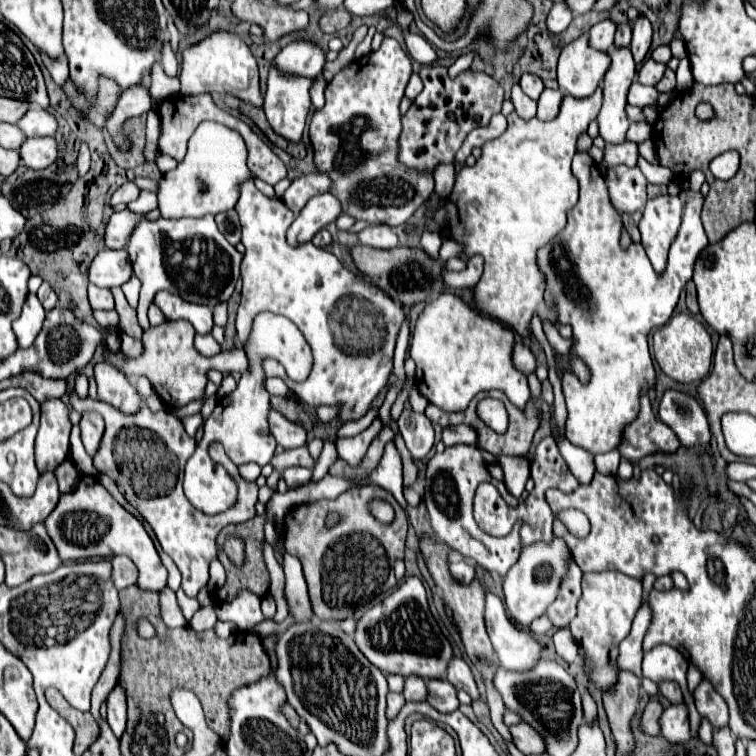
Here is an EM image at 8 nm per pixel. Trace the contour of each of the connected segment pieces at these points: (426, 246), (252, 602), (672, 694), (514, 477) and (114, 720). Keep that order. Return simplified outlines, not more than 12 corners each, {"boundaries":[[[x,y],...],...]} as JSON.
{"boundaries":[[[423,231],[421,249],[439,259],[443,239],[439,233]],[[239,591],[233,601],[216,605],[219,620],[243,631],[265,619],[259,597]],[[673,681],[659,685],[671,705],[683,703],[681,687]],[[499,455],[507,489],[517,499],[525,491],[529,461]],[[121,687],[107,697],[107,723],[119,737],[125,731],[127,705]]]}

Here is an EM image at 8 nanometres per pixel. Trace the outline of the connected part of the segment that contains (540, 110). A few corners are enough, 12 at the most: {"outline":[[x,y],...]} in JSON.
{"outline":[[545,89],[537,101],[537,119],[555,119],[563,95]]}

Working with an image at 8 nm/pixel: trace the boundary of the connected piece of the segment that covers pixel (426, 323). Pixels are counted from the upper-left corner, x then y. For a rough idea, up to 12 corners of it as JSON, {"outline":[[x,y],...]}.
{"outline":[[451,293],[427,303],[409,355],[429,403],[501,389],[521,411],[513,331]]}

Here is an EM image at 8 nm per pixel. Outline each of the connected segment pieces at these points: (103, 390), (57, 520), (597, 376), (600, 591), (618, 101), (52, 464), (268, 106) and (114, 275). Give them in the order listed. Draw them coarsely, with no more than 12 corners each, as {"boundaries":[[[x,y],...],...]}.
{"boundaries":[[[109,361],[95,365],[99,401],[125,415],[141,395]],[[97,477],[45,525],[63,561],[127,555],[137,587],[167,569],[145,527]],[[577,151],[579,203],[537,253],[591,381],[565,435],[607,453],[655,385],[647,351],[709,243],[701,193],[663,275]],[[583,573],[571,631],[601,691],[617,683],[619,643],[641,605],[641,581]],[[629,47],[607,51],[599,135],[623,143],[627,89],[637,65]],[[41,405],[35,441],[39,471],[69,455],[69,407]],[[269,71],[265,115],[299,143],[313,79]],[[103,249],[89,267],[89,283],[123,285],[133,273],[125,249]]]}

